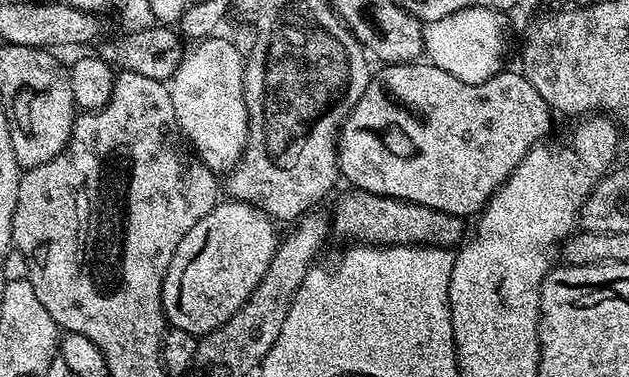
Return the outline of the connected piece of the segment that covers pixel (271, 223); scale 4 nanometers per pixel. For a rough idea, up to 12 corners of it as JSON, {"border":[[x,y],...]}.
{"border":[[220,200],[189,231],[219,235],[219,301],[173,301],[172,329],[211,333],[253,295],[281,233]]}

